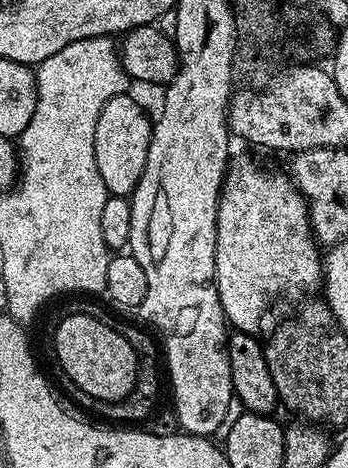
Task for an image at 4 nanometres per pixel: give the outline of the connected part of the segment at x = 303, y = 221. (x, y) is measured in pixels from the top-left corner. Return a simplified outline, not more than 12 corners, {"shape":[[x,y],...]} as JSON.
{"shape":[[235,157],[216,216],[226,321],[324,282],[289,173]]}

